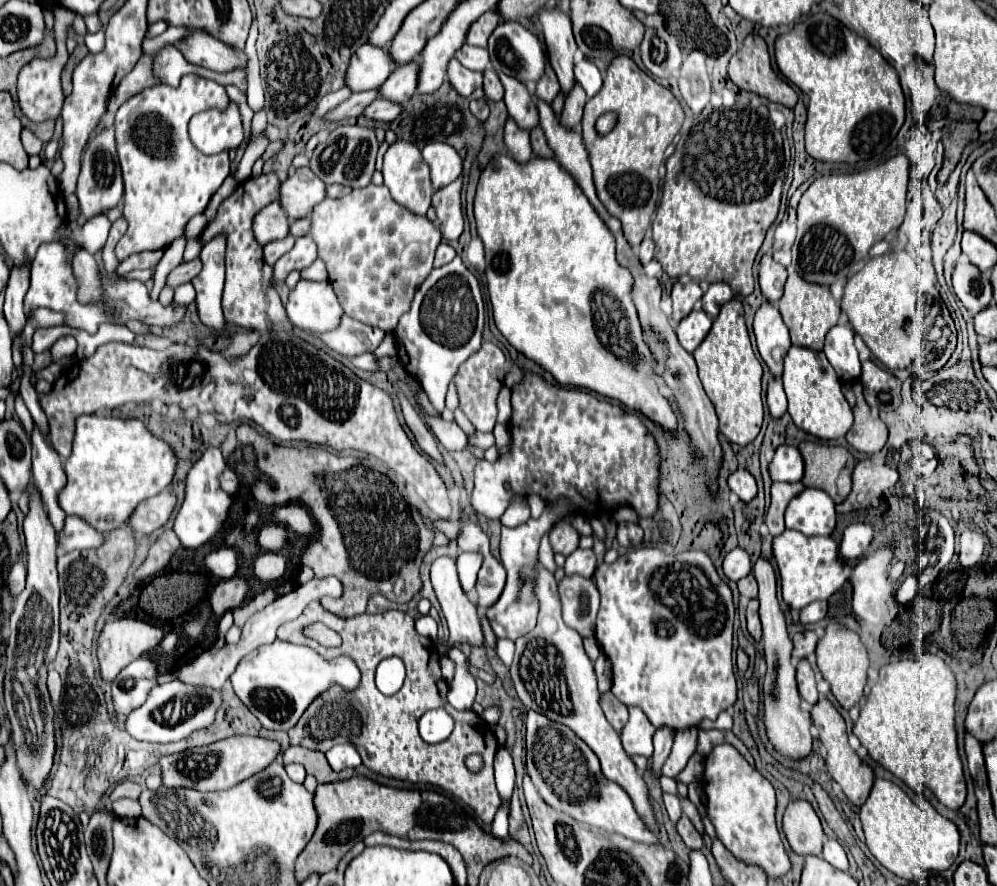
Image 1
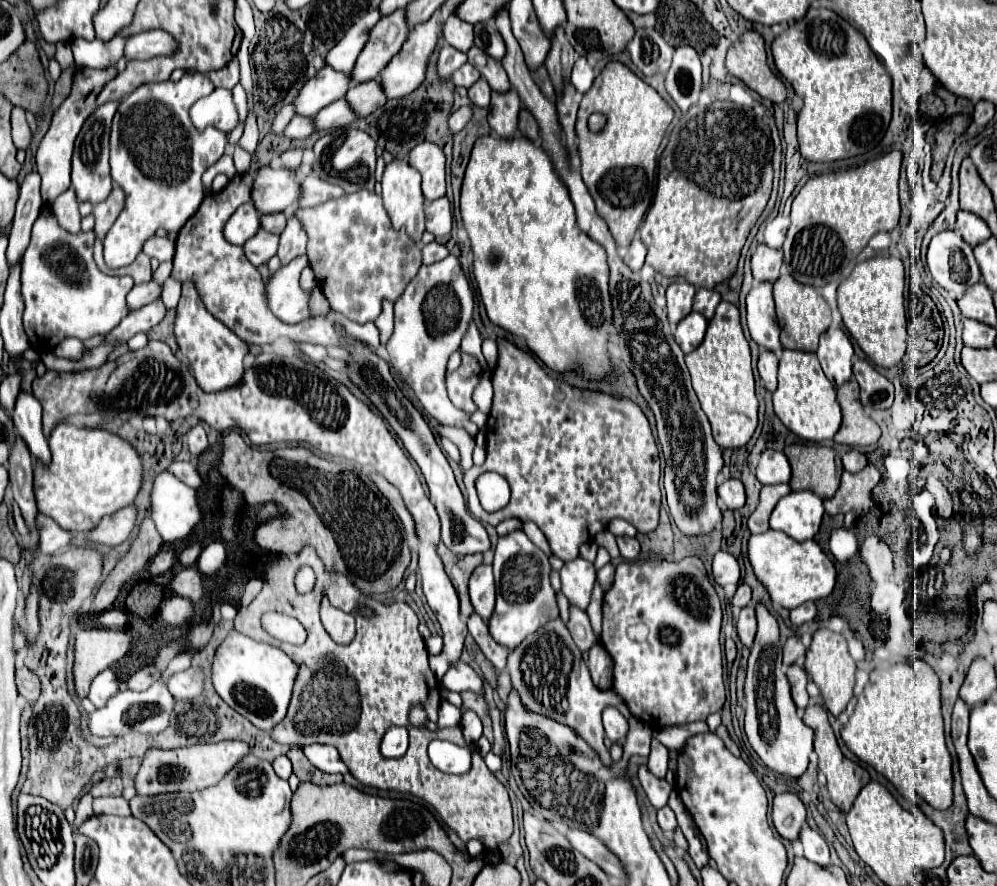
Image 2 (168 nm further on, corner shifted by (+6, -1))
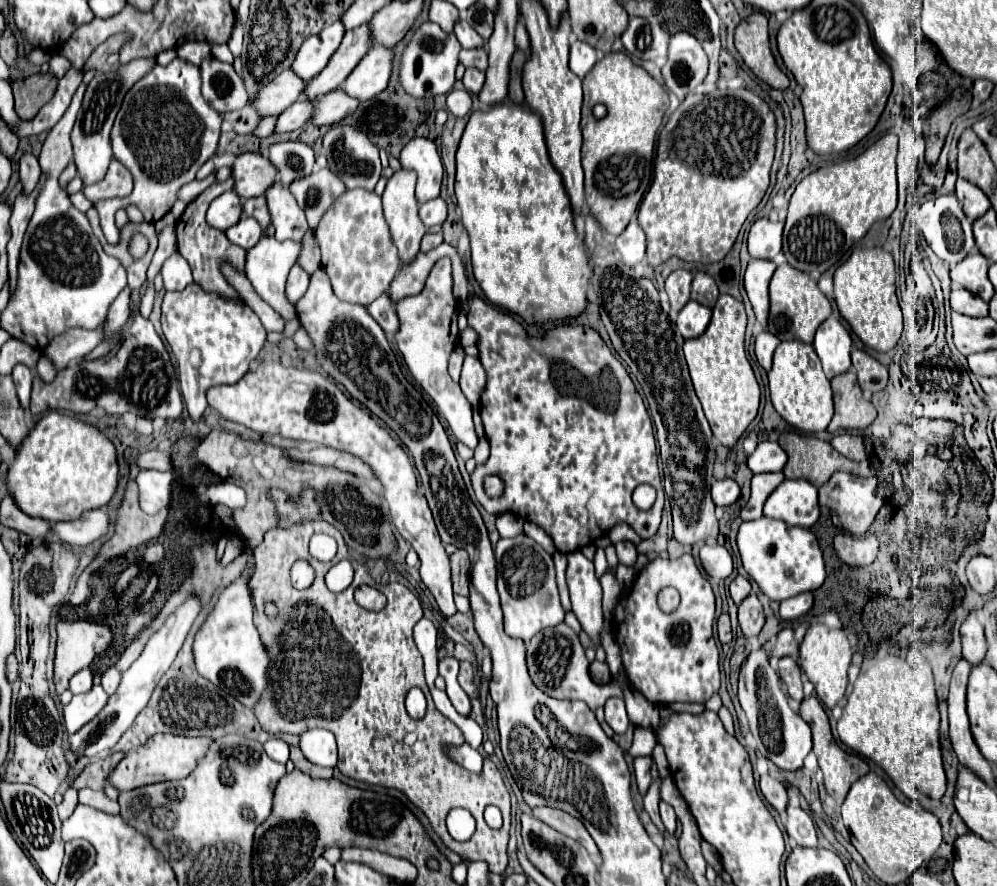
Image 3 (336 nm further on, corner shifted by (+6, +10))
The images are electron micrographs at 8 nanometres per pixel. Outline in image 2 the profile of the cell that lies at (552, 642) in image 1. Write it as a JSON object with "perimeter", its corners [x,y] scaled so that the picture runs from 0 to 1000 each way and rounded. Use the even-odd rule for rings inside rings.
{"perimeter":[[[563,698],[551,700],[545,709],[541,709],[539,713],[529,718],[519,731],[515,731],[509,743],[509,756],[515,777],[521,781],[531,804],[539,804],[557,815],[569,817],[599,849],[605,865],[609,867],[615,865],[611,844],[605,837],[607,824],[603,817],[603,804],[607,797],[619,797],[625,806],[631,806],[631,801],[615,779],[605,781],[597,777],[589,749],[585,747],[583,736],[573,722],[573,716]]]}

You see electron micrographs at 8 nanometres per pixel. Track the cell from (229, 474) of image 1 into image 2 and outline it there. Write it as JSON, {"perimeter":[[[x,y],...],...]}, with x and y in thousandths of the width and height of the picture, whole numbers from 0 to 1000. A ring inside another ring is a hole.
{"perimeter":[[[174,521],[170,526],[170,530],[174,535],[178,535],[186,546],[190,546],[192,551],[202,551],[204,549],[204,540],[200,535],[200,528],[196,521]]]}

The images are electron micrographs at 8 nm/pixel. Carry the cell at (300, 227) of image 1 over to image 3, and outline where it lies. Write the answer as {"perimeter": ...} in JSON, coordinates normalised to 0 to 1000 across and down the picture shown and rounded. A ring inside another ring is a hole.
{"perimeter":[[[264,220],[246,225],[246,227],[244,227],[244,243],[258,247],[264,258],[272,252],[272,245],[270,245],[270,240],[268,240],[268,231],[266,231],[266,222],[264,222]]]}

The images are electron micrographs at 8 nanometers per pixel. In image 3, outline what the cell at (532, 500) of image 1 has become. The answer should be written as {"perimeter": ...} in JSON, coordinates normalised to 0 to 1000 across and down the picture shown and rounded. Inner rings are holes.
{"perimeter":[[[527,588],[527,604],[533,606],[537,613],[541,613],[549,624],[553,624],[553,626],[557,624],[557,615],[555,615],[553,606],[541,593],[537,593],[533,588]]]}

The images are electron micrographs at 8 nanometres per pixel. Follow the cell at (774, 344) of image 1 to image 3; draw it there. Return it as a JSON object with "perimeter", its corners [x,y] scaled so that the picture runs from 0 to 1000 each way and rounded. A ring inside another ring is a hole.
{"perimeter":[[[753,292],[747,306],[747,328],[755,344],[759,362],[767,369],[771,356],[771,317],[777,308],[777,297],[769,292]]]}

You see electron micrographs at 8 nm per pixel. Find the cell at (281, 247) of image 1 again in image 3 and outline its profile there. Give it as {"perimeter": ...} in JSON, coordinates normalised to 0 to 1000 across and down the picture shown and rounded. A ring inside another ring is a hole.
{"perimeter":[[[242,245],[242,249],[238,249],[236,254],[232,254],[232,258],[226,261],[228,270],[244,281],[254,279],[260,272],[262,263],[264,263],[262,254],[258,249],[252,249],[252,245]]]}

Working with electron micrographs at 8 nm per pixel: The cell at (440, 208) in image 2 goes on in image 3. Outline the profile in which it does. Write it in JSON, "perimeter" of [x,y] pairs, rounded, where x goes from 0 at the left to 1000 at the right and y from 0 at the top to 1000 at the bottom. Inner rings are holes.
{"perimeter":[[[442,222],[438,225],[432,225],[428,229],[424,229],[420,234],[420,245],[424,249],[424,254],[430,258],[434,254],[442,254],[446,247],[448,247],[448,231]]]}

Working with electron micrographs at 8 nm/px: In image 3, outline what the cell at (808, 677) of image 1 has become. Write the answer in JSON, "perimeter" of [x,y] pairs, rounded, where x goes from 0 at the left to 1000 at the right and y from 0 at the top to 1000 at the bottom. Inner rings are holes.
{"perimeter":[[[785,742],[785,744],[781,744],[779,760],[781,760],[783,769],[789,773],[791,787],[797,789],[797,791],[803,791],[805,789],[805,773],[803,773],[803,755],[801,755],[801,751],[793,742]]]}

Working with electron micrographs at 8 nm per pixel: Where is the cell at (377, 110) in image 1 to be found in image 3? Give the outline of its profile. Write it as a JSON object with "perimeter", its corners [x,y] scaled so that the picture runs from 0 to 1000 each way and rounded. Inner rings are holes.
{"perimeter":[[[296,114],[296,119],[288,121],[276,139],[276,150],[288,150],[288,148],[296,148],[302,146],[304,141],[308,141],[310,132],[314,130],[314,121],[318,114],[310,116],[310,114]]]}

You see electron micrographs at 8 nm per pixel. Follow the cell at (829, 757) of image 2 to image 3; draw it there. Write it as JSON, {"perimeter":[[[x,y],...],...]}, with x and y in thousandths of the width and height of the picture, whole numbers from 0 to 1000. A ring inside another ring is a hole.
{"perimeter":[[[809,787],[809,789],[805,789],[805,791],[803,791],[801,807],[803,807],[805,814],[809,814],[811,821],[813,821],[813,827],[815,827],[815,850],[817,850],[819,857],[821,857],[821,866],[823,866],[823,870],[825,870],[827,891],[829,891],[829,895],[838,902],[838,906],[844,909],[846,902],[848,902],[848,897],[852,895],[854,886],[856,886],[862,877],[866,877],[866,875],[872,870],[872,863],[870,863],[868,857],[864,857],[862,852],[850,852],[850,848],[846,848],[846,845],[838,839],[838,834],[836,834],[836,830],[834,830],[831,814],[829,814],[829,807],[827,807],[825,796],[821,793],[819,787]]]}

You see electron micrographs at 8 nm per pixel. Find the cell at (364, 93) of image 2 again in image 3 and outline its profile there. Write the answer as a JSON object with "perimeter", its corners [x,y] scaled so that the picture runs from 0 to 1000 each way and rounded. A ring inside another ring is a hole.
{"perimeter":[[[336,100],[318,114],[316,128],[310,139],[316,143],[324,143],[324,141],[332,143],[332,141],[340,139],[342,134],[346,134],[350,128],[354,128],[358,123],[358,119],[360,119],[358,112],[352,112],[342,100]]]}

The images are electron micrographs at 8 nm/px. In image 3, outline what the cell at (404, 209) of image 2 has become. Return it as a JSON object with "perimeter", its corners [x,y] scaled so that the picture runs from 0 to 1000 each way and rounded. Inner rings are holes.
{"perimeter":[[[402,191],[398,195],[394,195],[394,200],[390,202],[388,211],[386,211],[386,218],[384,218],[384,238],[386,238],[386,249],[390,254],[390,261],[392,261],[392,272],[394,277],[398,279],[400,283],[400,295],[402,295],[402,301],[404,299],[410,299],[418,286],[420,286],[420,274],[422,274],[422,267],[426,265],[426,256],[418,243],[418,225],[416,225],[416,195],[414,193],[408,193],[408,191]]]}

